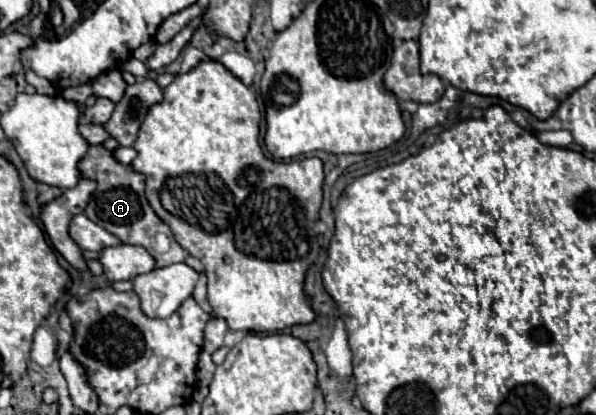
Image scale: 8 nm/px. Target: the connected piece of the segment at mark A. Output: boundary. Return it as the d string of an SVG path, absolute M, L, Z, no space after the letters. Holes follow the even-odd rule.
M89 146L85 158L81 158L77 168L79 168L79 178L89 178L89 180L97 182L97 188L91 194L89 204L85 208L85 216L89 220L93 220L93 222L97 222L97 226L109 230L123 244L143 246L145 250L149 250L149 254L155 258L157 268L165 268L169 264L183 262L187 258L187 252L175 242L169 226L163 224L157 218L157 214L151 210L151 206L145 198L145 176L143 174L133 172L131 166L117 162L115 156L109 150L105 150L105 146ZM157 234L159 234L159 246L163 246L159 252L157 252L157 248L153 248Z

